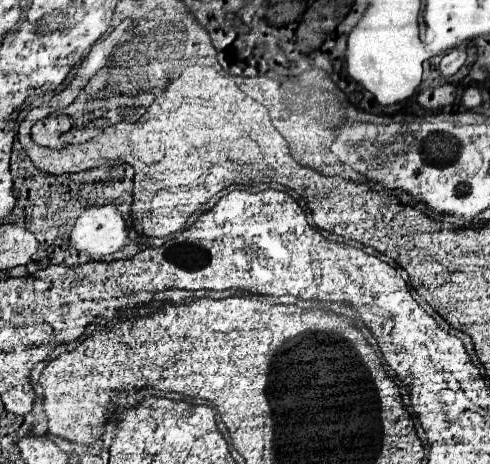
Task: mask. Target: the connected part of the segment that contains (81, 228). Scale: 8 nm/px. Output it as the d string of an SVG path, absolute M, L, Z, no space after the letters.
M115 204L91 206L81 212L69 246L75 252L85 252L91 258L115 254L127 246L127 226Z

